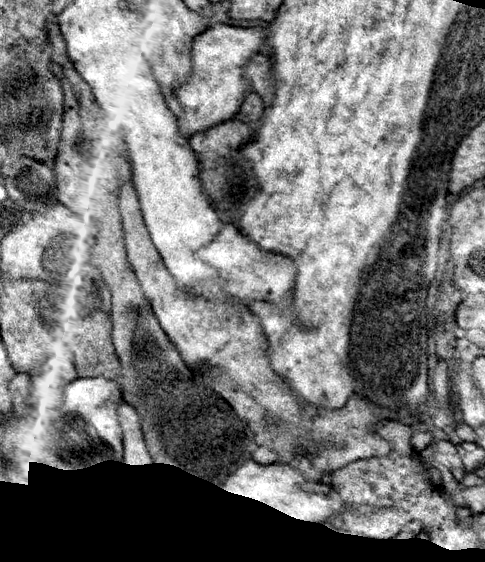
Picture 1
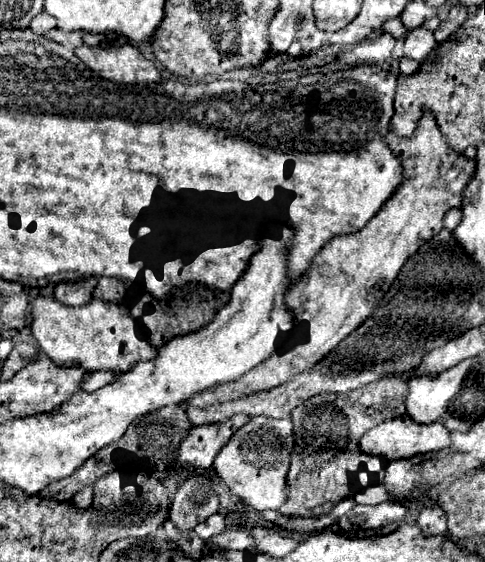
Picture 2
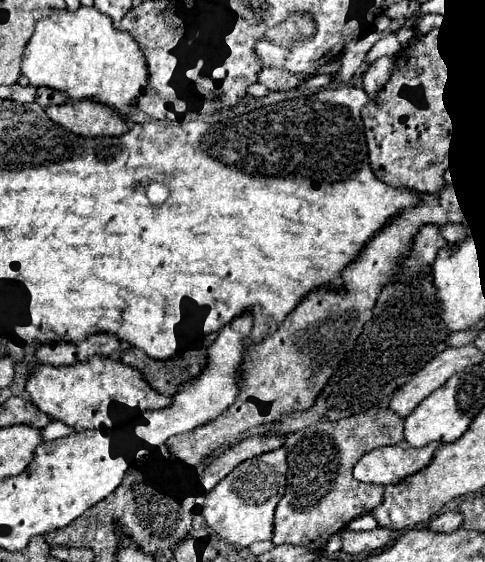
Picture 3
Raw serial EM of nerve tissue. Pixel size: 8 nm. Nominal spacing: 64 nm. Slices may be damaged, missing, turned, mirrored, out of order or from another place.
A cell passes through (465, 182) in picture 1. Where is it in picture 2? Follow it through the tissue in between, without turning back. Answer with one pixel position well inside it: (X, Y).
(126, 65)

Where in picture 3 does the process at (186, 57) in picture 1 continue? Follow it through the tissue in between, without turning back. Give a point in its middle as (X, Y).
(7, 452)

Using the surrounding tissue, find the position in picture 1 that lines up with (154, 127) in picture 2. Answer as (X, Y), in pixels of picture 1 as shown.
(403, 179)

